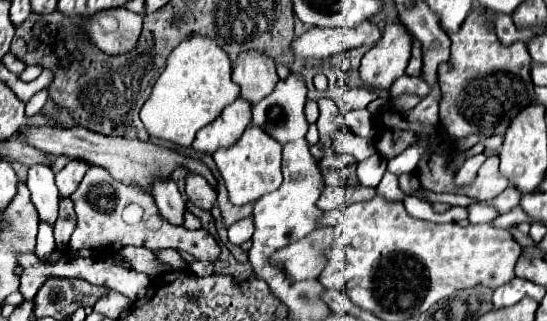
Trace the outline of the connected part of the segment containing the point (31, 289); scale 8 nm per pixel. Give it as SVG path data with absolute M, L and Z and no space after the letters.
M23 255L21 259L19 259L19 263L35 263L35 279L33 277L23 277L21 279L21 293L23 293L23 297L27 299L27 301L31 301L33 297L35 297L35 293L39 291L39 287L45 283L45 279L49 279L49 277L79 277L79 279L85 279L85 281L89 281L89 283L93 283L93 285L107 285L109 289L115 289L115 291L119 291L119 293L123 293L131 303L135 301L135 299L139 299L141 295L145 295L145 291L147 291L147 287L149 287L149 283L151 283L151 279L149 279L149 275L145 275L145 273L137 273L137 271L133 271L133 269L121 269L121 267L117 267L117 265L113 265L113 261L111 259L81 259L81 257L69 257L69 255L65 255L65 257L61 257L55 265L43 265L35 255Z

